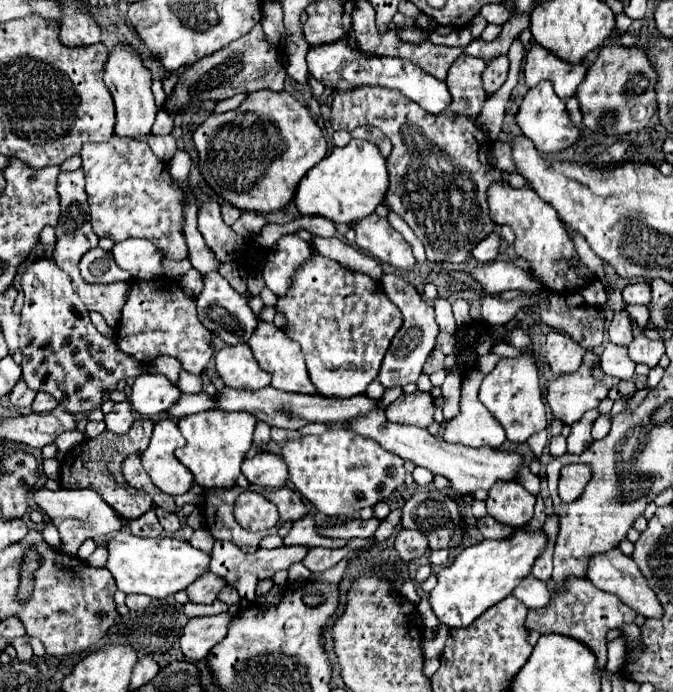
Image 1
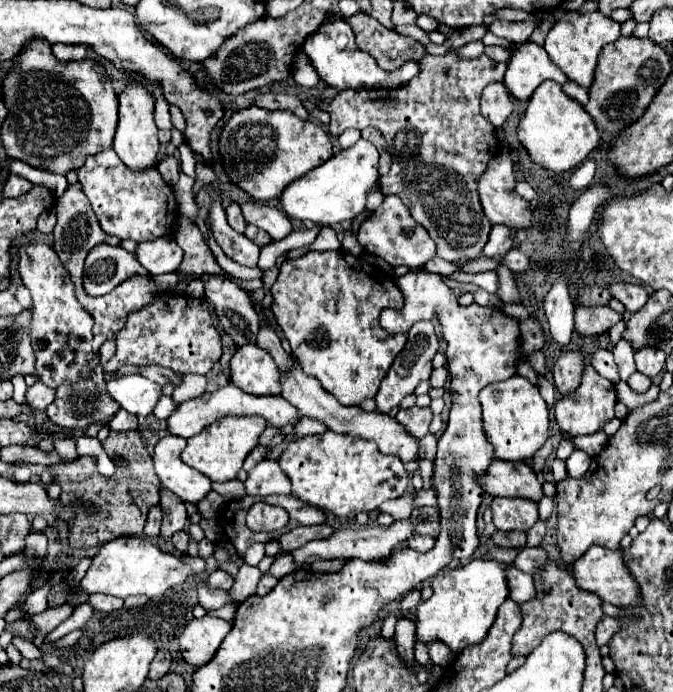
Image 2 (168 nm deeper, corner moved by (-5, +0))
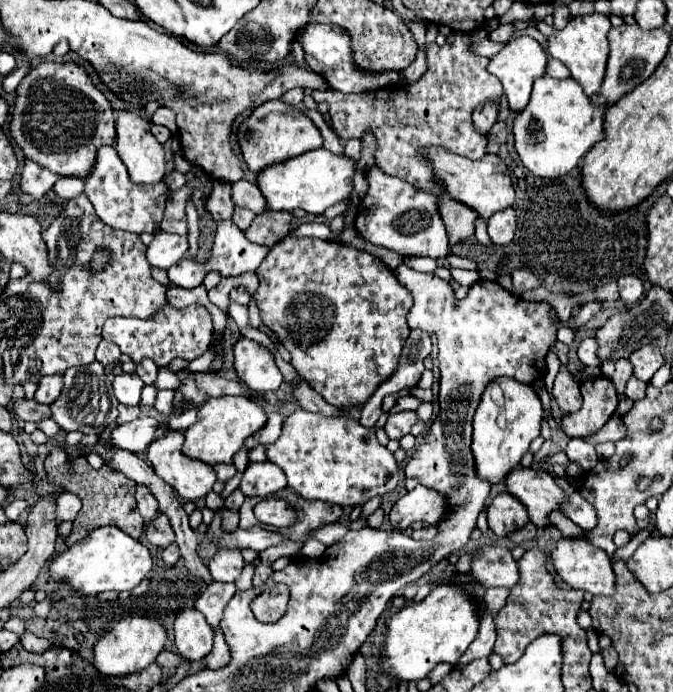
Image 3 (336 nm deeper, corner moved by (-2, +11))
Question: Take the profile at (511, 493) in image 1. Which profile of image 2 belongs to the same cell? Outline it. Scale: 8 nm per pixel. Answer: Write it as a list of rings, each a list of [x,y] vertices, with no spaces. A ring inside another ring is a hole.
[[[494,498],[492,500],[492,516],[496,530],[512,532],[512,530],[528,530],[538,520],[538,504],[532,500],[510,500],[510,498]]]

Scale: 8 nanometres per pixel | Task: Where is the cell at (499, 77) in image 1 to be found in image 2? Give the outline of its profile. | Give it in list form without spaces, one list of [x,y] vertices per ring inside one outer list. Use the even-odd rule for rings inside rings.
[[[494,82],[484,88],[480,110],[494,128],[500,128],[506,122],[506,118],[512,114],[512,100],[502,82]]]

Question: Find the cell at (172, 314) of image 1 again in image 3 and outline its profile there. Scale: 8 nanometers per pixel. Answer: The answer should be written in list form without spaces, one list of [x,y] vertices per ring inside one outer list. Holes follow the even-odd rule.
[[[167,303],[163,309],[159,309],[159,313],[155,313],[155,317],[149,317],[147,321],[137,317],[111,317],[103,325],[103,339],[113,341],[121,353],[129,355],[135,363],[141,359],[151,359],[157,367],[167,367],[177,357],[193,361],[203,355],[213,341],[213,321],[205,305],[193,303],[189,307],[177,309]]]

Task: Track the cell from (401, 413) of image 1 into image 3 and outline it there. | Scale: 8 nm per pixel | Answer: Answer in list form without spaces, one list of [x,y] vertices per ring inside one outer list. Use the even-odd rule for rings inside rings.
[[[399,411],[389,415],[387,423],[385,423],[385,433],[389,435],[389,439],[401,439],[403,435],[407,435],[411,431],[411,427],[417,423],[417,411]]]

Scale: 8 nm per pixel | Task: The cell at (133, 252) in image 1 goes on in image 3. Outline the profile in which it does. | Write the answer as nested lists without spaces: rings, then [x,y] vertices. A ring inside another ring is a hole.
[[[157,231],[153,241],[147,245],[147,261],[151,265],[155,265],[155,267],[169,269],[179,259],[185,257],[187,249],[189,249],[187,237],[181,237],[181,235],[175,235],[175,233]]]

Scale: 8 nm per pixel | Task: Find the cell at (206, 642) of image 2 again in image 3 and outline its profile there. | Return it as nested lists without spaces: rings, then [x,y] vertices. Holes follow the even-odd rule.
[[[185,609],[175,619],[175,645],[183,659],[199,661],[213,649],[215,633],[197,609]]]

